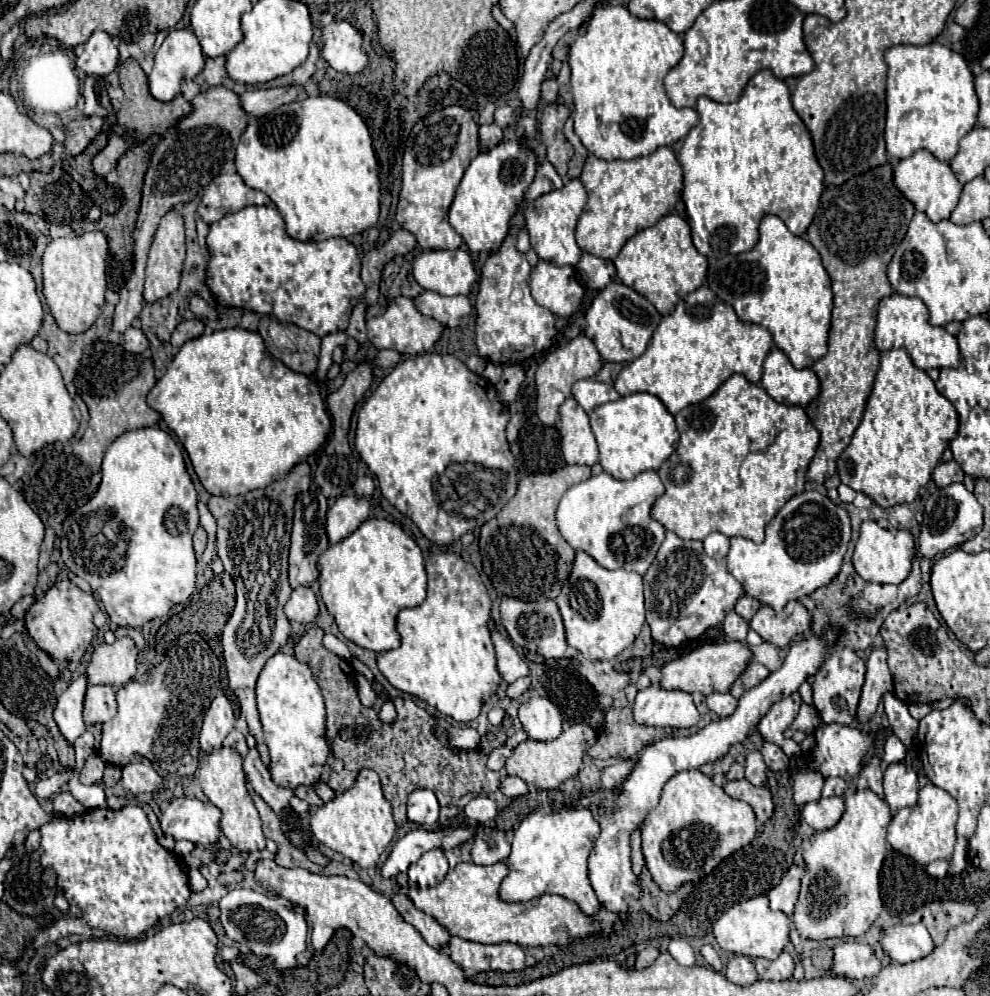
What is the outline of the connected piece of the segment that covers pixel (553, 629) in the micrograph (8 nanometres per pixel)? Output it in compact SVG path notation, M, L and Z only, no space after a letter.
M503 598L501 602L501 620L505 630L509 632L509 638L515 646L535 650L537 654L545 658L575 658L579 652L571 648L565 640L565 628L563 618L559 614L559 608L553 600L547 602L521 602L517 598Z

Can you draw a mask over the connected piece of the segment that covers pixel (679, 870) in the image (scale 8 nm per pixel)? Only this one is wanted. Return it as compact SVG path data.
M699 770L679 772L667 780L657 808L651 810L641 826L645 862L663 892L675 892L675 888L687 882L699 882L721 860L749 844L755 834L757 820L753 808L743 800L727 796L721 786L715 786Z

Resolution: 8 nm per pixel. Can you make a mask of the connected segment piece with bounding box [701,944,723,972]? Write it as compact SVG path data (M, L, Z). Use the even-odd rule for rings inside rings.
M705 944L705 946L701 946L701 956L703 956L703 960L713 968L713 970L721 970L723 968L723 964L721 964L721 958L719 958L719 954L713 950L713 946L709 946L709 944Z

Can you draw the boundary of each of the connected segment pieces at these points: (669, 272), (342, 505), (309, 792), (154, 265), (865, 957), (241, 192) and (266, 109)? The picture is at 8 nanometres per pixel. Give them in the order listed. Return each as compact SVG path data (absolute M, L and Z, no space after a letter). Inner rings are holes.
M667 214L655 226L645 228L637 232L631 240L627 240L627 244L615 258L615 268L619 282L635 288L635 292L651 300L651 304L661 314L671 314L675 310L675 304L683 296L703 284L707 274L707 258L699 254L693 246L687 220L677 214Z
M341 496L327 512L327 536L329 544L337 544L347 538L359 524L373 516L371 502L357 496Z
M301 786L301 788L295 788L295 794L297 794L299 798L303 798L303 800L307 800L307 802L313 804L313 806L315 806L315 804L317 804L317 806L323 804L321 798L313 792L313 788L303 788L303 786Z
M171 208L163 218L161 224L155 232L155 238L151 242L149 254L147 254L147 280L145 280L145 302L155 302L179 288L179 278L181 278L181 268L185 260L185 226L183 226L183 216Z
M845 942L841 946L835 946L835 958L833 958L833 974L837 976L877 976L885 962L877 958L875 950L869 944L861 942Z
M219 174L211 184L205 188L203 198L199 202L197 214L205 224L213 224L227 214L239 212L241 208L255 204L263 206L269 204L269 196L245 186L239 174Z
M291 84L291 86L279 86L279 88L267 88L267 90L247 90L241 96L243 110L253 116L265 116L273 112L275 108L289 104L297 100L303 94L303 86Z

